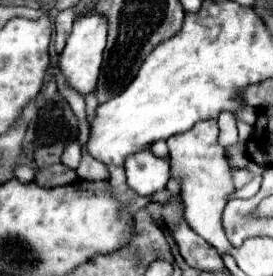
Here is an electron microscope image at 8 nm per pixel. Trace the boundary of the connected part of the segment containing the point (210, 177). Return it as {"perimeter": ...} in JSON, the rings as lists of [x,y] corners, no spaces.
{"perimeter":[[[202,120],[188,132],[168,138],[172,176],[182,180],[182,202],[186,208],[186,222],[200,234],[208,244],[212,244],[220,256],[230,254],[232,246],[224,234],[222,212],[228,198],[236,192],[230,176],[228,162],[224,158],[224,148],[218,146],[218,124],[216,120]]]}

